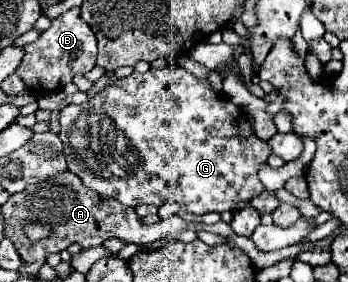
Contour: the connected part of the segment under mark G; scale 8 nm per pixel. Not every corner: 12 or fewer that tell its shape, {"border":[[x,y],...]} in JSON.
{"border":[[151,67],[59,113],[125,207],[233,211],[271,149],[205,79]]}

